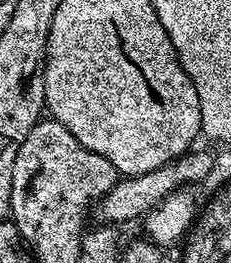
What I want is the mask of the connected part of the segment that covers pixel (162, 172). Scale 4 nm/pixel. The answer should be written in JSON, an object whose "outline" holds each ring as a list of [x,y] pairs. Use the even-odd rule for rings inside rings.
{"outline":[[[189,152],[177,158],[171,166],[154,168],[154,172],[146,172],[135,176],[121,177],[106,192],[106,196],[101,198],[94,207],[94,218],[100,224],[117,224],[116,222],[132,222],[143,219],[148,211],[154,209],[162,200],[166,200],[168,194],[181,188],[191,187],[192,182],[200,182],[212,170],[212,158],[208,154],[196,154]]]}

